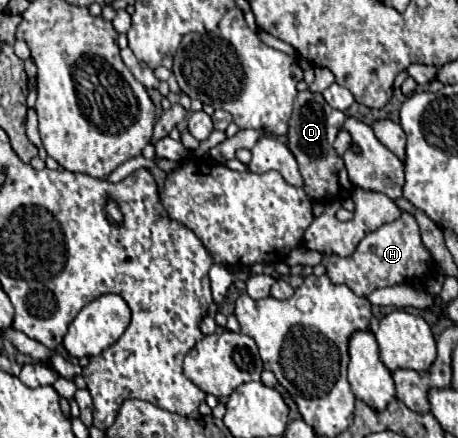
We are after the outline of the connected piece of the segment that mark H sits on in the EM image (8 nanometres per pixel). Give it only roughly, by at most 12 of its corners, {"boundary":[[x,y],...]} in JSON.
{"boundary":[[407,212],[369,232],[351,256],[323,252],[333,284],[369,296],[433,274]]}

